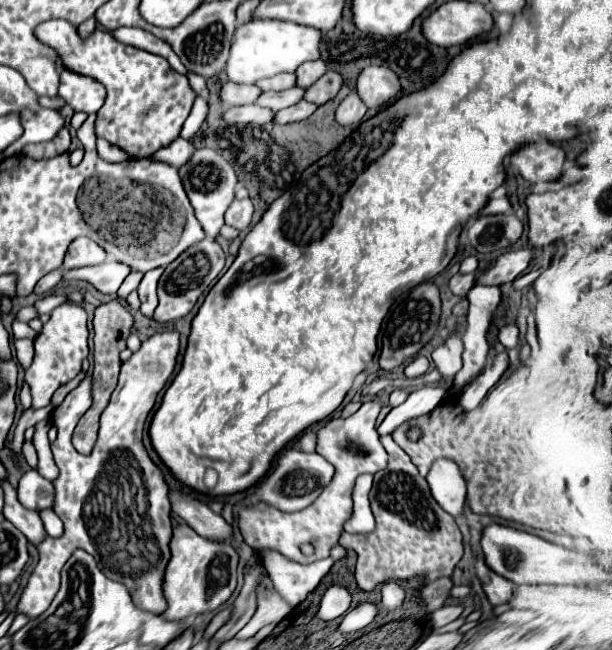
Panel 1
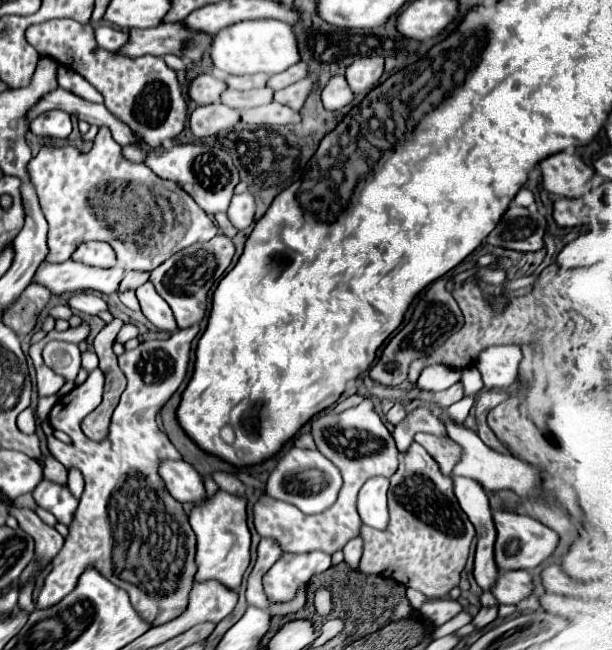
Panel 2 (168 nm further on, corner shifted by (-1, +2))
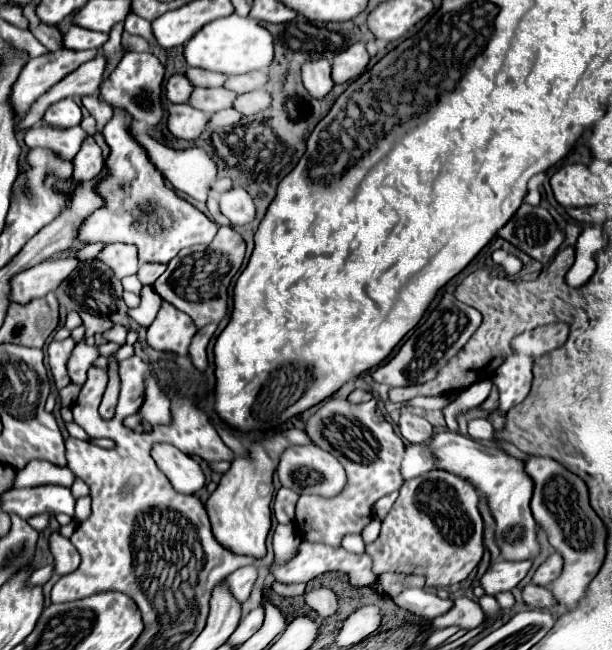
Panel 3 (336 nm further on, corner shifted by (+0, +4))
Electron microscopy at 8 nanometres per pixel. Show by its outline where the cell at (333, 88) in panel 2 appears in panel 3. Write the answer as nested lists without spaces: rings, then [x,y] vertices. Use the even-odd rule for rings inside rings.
[[[327,60],[303,64],[303,84],[313,98],[317,98],[317,100],[325,98],[335,86],[335,82],[331,78],[331,64]]]

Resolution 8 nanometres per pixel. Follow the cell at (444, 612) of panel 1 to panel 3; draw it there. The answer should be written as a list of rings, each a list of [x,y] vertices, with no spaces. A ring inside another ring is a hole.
[[[409,588],[403,590],[399,596],[393,598],[393,602],[405,610],[409,610],[415,616],[433,620],[445,612],[449,612],[449,608],[453,608],[453,600],[443,600],[437,594],[423,590],[423,588]]]

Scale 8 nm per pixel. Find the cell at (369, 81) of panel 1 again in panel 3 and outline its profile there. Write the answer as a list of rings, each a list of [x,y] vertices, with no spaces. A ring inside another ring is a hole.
[[[353,44],[347,50],[343,50],[341,54],[337,54],[335,62],[333,62],[335,84],[349,84],[349,82],[357,80],[357,76],[361,76],[367,70],[369,60],[371,58],[365,50],[365,44]]]

